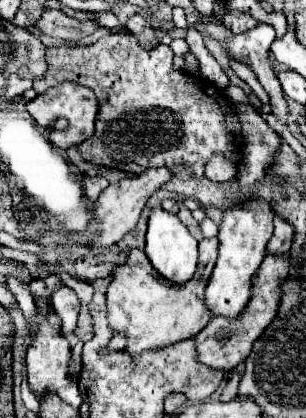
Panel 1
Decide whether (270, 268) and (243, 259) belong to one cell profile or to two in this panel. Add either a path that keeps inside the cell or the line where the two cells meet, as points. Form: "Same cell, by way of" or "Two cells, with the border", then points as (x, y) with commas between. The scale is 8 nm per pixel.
Two cells, with the border (240, 316), (244, 314), (245, 307), (249, 306), (249, 301), (252, 299), (253, 279), (256, 278), (257, 271), (260, 270), (261, 263), (268, 254)

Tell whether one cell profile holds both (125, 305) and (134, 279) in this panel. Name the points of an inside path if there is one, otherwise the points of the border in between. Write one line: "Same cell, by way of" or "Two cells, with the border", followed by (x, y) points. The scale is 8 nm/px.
Same cell, by way of (133, 293)

